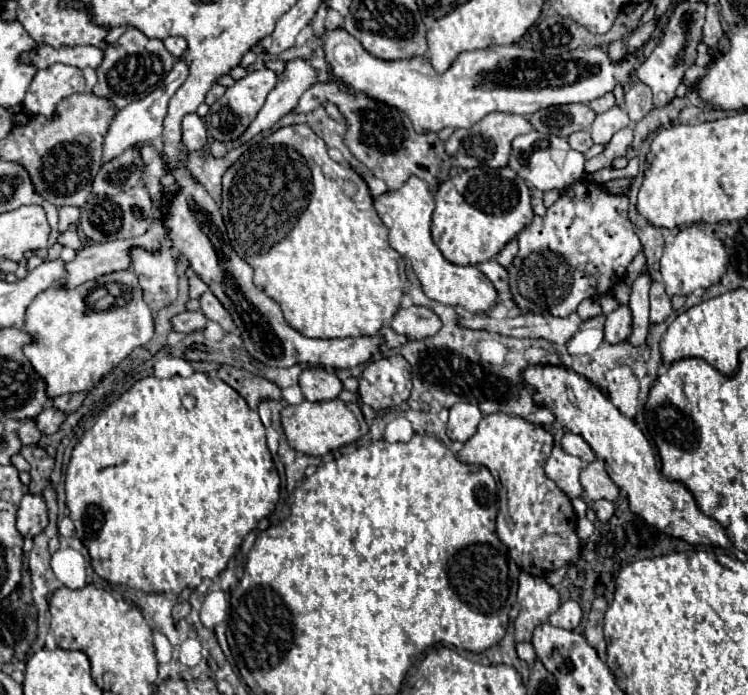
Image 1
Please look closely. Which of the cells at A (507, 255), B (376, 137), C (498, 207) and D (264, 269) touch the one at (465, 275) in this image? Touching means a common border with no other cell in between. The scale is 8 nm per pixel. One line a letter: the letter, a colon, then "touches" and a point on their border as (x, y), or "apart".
A: apart
B: touches (416, 176)
C: touches (436, 244)
D: touches (388, 231)

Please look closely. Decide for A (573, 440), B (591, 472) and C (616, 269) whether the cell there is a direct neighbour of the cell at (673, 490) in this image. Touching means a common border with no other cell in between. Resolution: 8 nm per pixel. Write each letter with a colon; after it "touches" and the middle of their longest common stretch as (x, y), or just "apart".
A: touches (584, 440)
B: touches (608, 474)
C: apart

